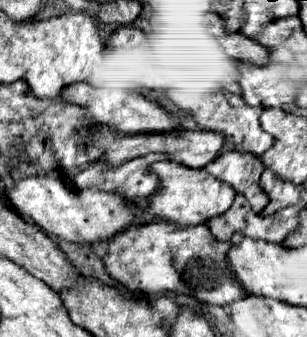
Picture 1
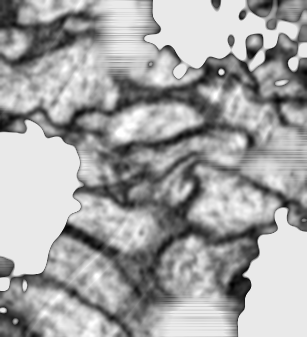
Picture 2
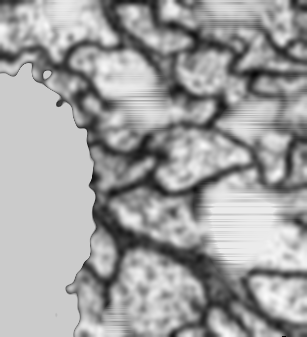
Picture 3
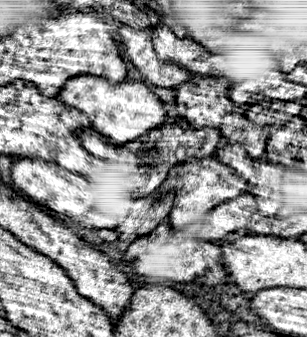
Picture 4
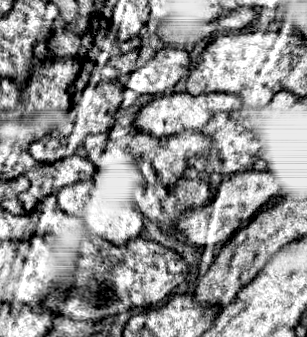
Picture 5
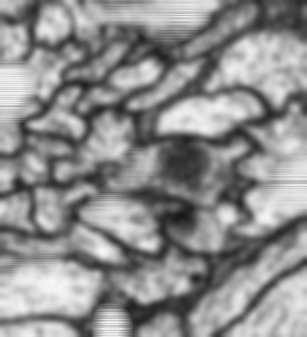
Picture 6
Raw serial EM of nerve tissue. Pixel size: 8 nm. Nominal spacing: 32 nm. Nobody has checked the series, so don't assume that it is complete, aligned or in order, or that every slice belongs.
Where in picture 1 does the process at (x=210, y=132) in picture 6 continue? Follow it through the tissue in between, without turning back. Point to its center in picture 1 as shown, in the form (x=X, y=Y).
(x=108, y=104)

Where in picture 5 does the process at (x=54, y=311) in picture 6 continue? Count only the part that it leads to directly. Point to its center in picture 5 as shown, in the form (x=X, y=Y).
(x=6, y=274)

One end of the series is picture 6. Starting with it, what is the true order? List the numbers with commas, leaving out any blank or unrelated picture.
6, 4, 3, 5, 2, 1

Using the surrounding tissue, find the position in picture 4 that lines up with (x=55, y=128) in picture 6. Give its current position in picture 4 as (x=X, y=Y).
(x=267, y=95)

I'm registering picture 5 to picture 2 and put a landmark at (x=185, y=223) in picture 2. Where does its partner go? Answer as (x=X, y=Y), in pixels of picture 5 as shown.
(x=142, y=231)

